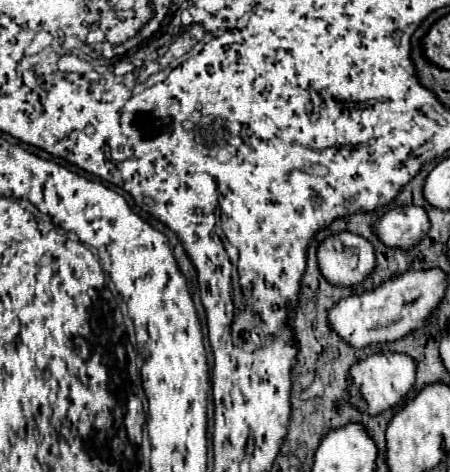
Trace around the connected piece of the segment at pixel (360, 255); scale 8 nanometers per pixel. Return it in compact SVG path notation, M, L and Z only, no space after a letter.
M352 232L324 238L316 248L316 256L322 276L334 286L352 286L362 282L376 264L372 244Z

